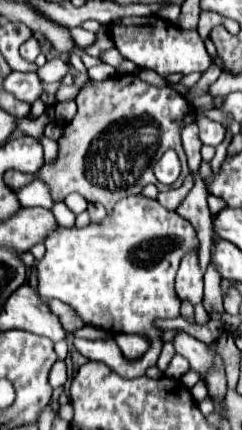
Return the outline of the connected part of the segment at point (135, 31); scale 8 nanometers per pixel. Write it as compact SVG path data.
M133 16L133 18L121 18L117 22L111 22L109 26L111 38L115 42L115 48L131 62L135 62L139 68L155 70L159 76L181 72L205 72L211 64L211 56L205 50L205 44L197 30L183 30L161 16Z

